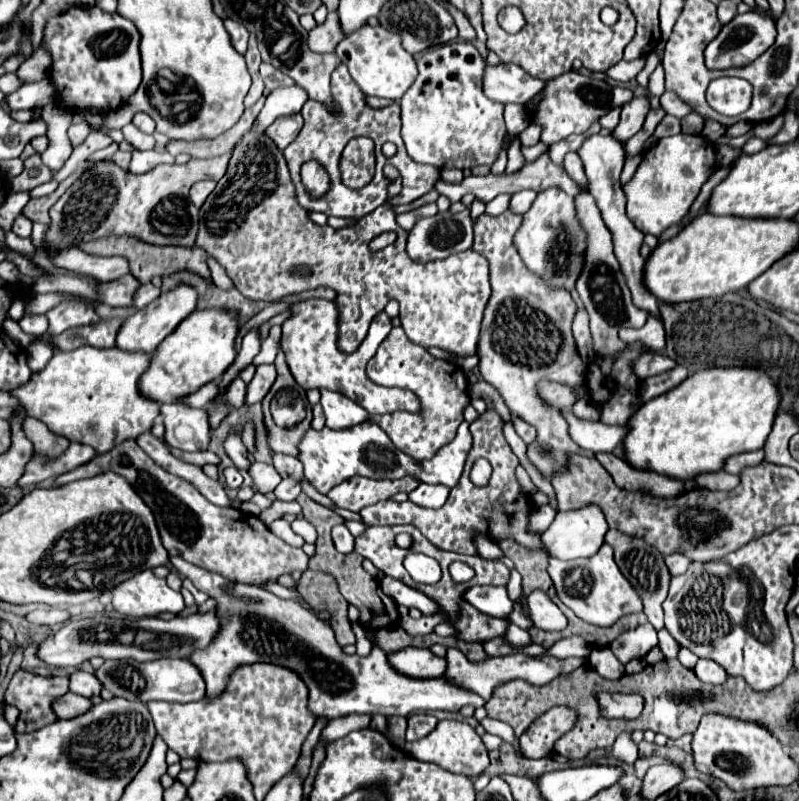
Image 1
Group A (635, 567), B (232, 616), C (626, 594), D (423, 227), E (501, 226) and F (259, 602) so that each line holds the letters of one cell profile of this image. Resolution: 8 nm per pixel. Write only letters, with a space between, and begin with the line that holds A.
A
B F
C
D
E

